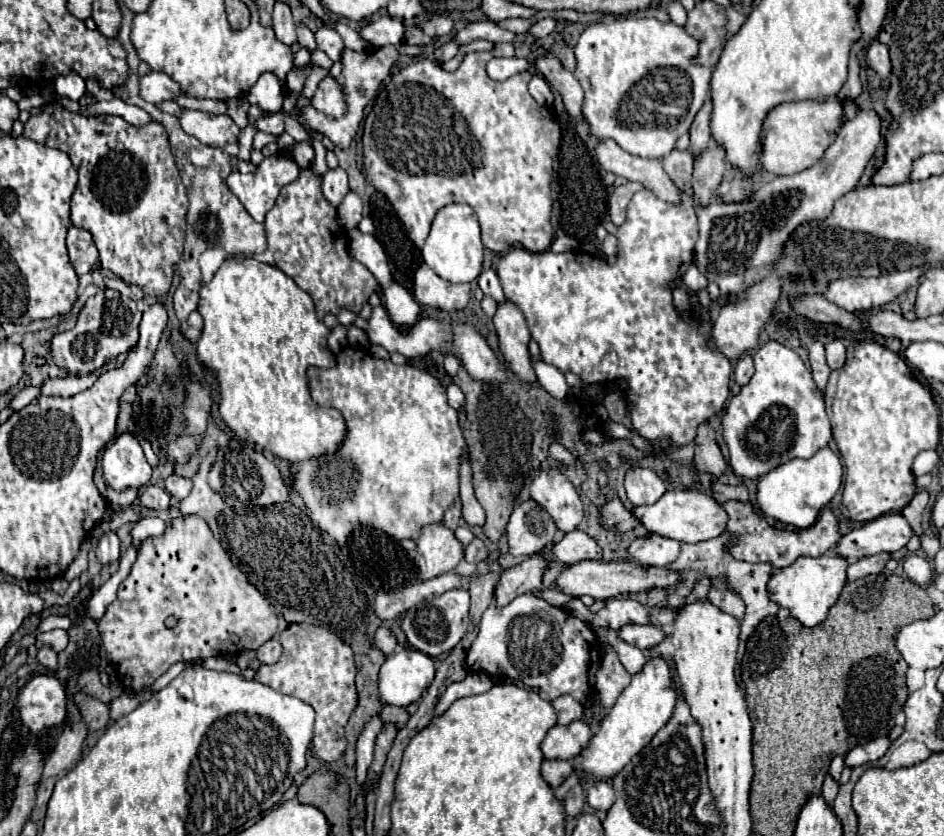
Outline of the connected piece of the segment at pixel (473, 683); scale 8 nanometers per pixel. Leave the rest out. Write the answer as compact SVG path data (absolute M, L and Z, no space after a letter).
M469 672L469 676L467 676L465 680L455 682L455 684L451 684L451 686L447 688L447 692L441 696L441 700L439 700L439 704L437 704L435 712L433 712L433 718L443 716L455 700L465 698L465 696L473 696L473 694L483 694L483 692L487 692L491 686L493 686L493 682L491 682L489 676L481 676L481 674Z

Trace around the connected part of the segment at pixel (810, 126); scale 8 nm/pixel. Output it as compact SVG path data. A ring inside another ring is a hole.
M827 98L825 102L815 100L801 100L801 102L785 102L775 106L761 128L761 168L779 176L789 176L803 172L805 168L813 166L829 144L835 140L837 126L841 126L843 108L841 102L835 98Z

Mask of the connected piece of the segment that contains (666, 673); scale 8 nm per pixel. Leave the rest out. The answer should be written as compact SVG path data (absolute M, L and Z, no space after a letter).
M663 658L647 660L643 670L633 676L631 684L617 698L615 706L603 720L601 730L591 738L587 748L575 758L573 762L575 770L583 772L583 780L589 780L591 776L597 778L615 776L671 720L677 700L679 694L675 684L675 672L669 668L667 660Z

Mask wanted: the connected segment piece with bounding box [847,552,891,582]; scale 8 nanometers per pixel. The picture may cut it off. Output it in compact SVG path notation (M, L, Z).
M879 552L879 554L873 554L873 556L867 556L867 558L861 558L861 560L853 562L847 568L847 582L853 582L853 580L869 576L869 574L873 574L873 576L881 574L889 560L891 560L889 552Z

